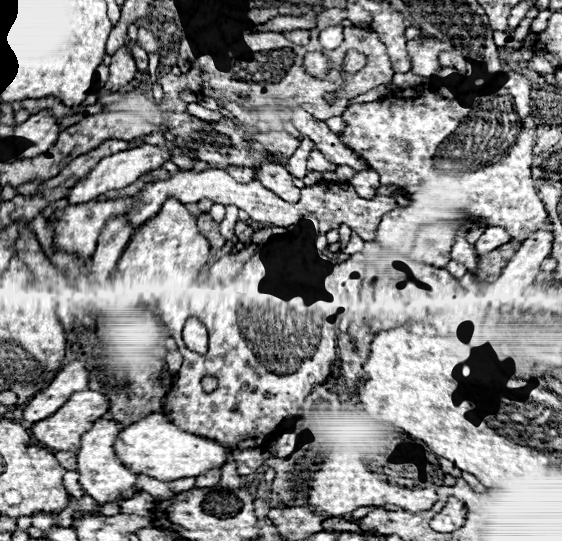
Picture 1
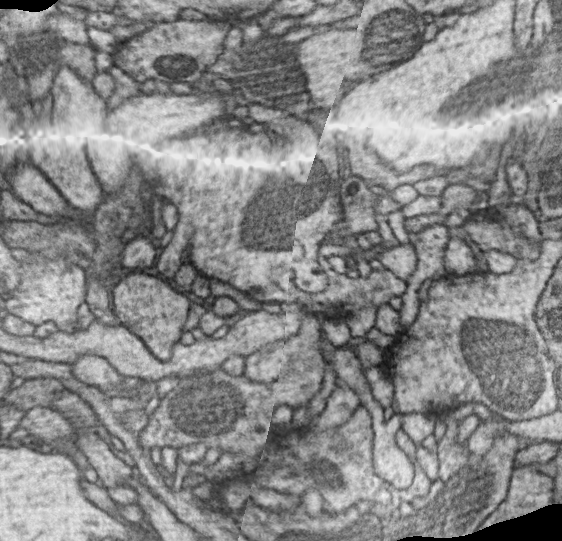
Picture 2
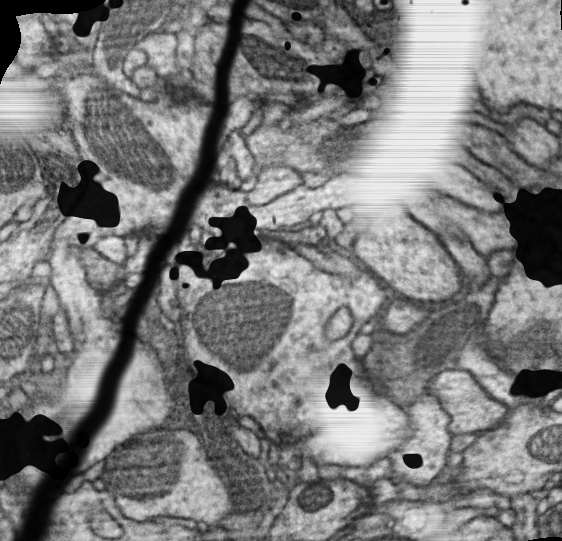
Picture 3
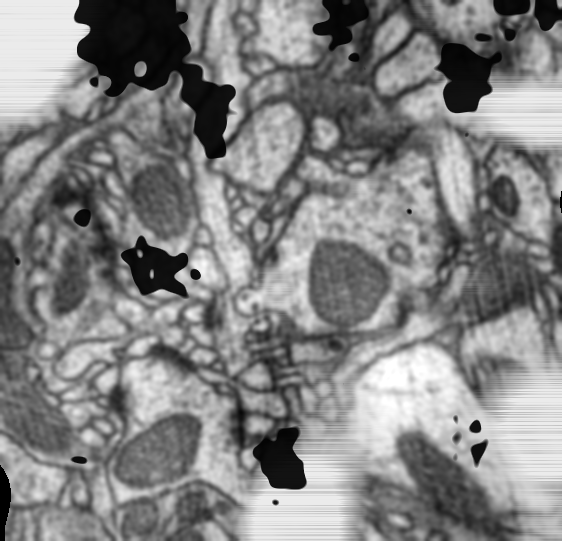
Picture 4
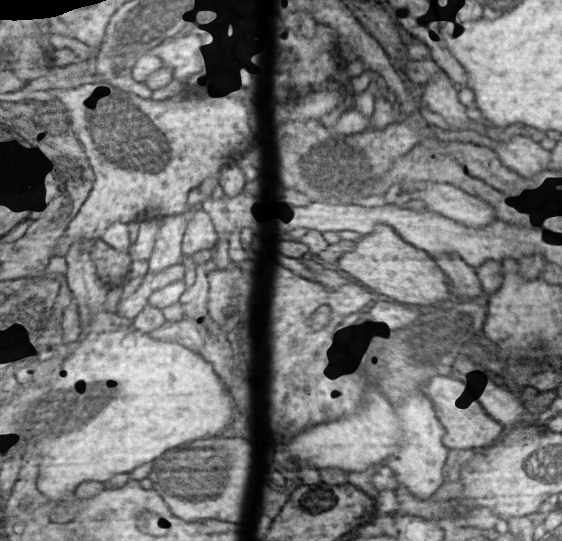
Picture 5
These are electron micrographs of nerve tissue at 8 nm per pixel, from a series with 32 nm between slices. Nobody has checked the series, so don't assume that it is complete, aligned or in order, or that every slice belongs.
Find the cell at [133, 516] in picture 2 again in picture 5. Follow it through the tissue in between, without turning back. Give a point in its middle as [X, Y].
[417, 51]

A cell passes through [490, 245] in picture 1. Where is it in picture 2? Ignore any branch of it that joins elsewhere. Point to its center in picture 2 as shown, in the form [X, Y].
[500, 263]

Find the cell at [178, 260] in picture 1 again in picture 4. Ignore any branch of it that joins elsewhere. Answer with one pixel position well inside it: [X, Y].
[268, 144]

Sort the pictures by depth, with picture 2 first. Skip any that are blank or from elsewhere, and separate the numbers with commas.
2, 4, 5, 3, 1

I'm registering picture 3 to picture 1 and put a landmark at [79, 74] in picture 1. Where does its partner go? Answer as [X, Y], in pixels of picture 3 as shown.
[492, 80]

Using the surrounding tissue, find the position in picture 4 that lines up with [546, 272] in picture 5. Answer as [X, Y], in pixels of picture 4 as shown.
[249, 13]

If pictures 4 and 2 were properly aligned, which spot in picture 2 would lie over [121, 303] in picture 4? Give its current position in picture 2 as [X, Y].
[332, 415]

